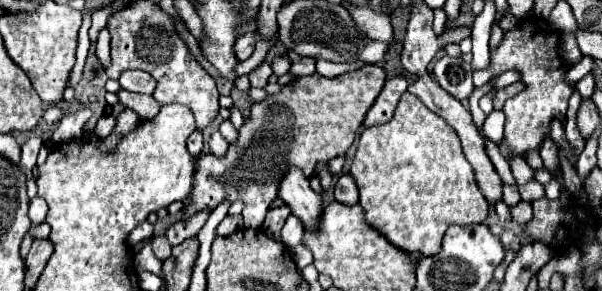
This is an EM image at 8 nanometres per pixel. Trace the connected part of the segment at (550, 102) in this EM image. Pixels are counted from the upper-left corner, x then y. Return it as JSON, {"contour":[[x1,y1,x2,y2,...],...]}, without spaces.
{"contour":[[525,18,517,28,503,34,501,44,491,50,491,60,499,60,499,76,507,70,517,70,525,84,525,90,508,99,503,106,505,136,499,142,505,160,513,156,525,158,527,152,539,150,543,140,551,136,551,120,559,118,565,122,567,104,575,92,575,82,565,80,569,66,559,62,559,32,541,18]]}

